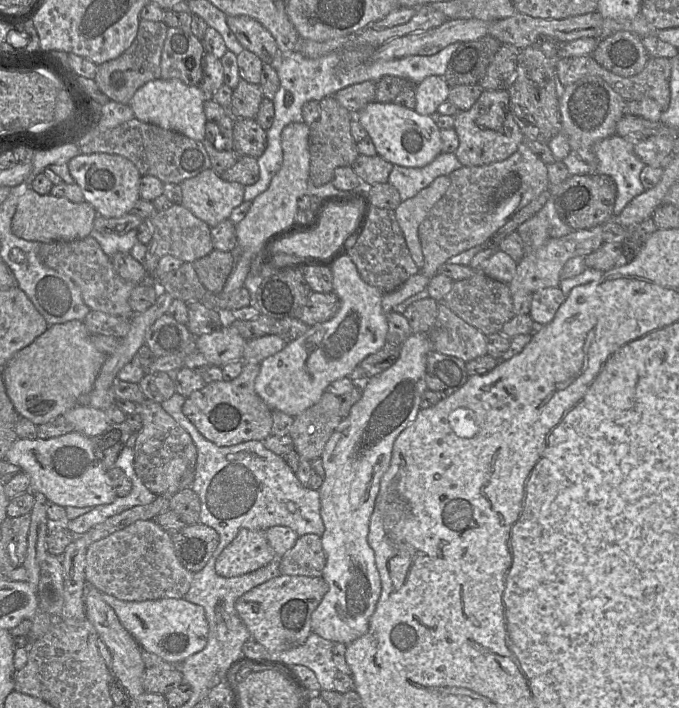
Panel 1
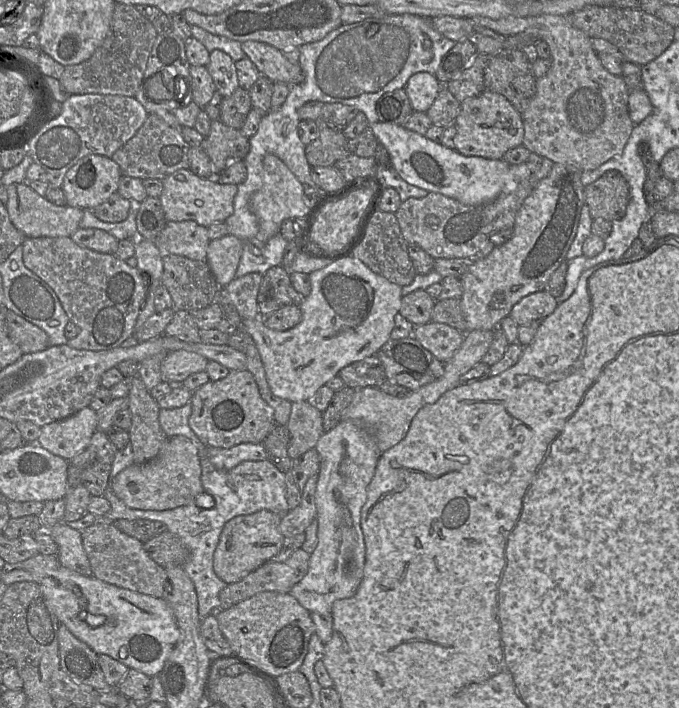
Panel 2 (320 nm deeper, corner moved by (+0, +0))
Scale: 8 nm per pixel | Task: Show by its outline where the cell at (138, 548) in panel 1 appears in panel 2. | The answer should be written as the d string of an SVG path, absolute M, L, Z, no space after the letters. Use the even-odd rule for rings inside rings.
M112 522L95 523L80 532L92 574L96 579L155 598L164 596L168 581L166 570L148 555L141 541L121 532Z

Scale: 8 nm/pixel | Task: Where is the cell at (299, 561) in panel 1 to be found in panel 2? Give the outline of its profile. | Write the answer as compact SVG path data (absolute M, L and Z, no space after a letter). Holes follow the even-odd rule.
M301 548L283 562L268 561L242 580L228 584L219 593L220 608L226 610L258 593L288 593L307 573L310 555Z

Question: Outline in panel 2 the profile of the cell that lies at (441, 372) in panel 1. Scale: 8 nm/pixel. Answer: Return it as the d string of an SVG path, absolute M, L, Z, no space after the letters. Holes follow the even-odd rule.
M414 337L389 339L376 354L384 366L387 380L418 390L444 373L444 364Z

